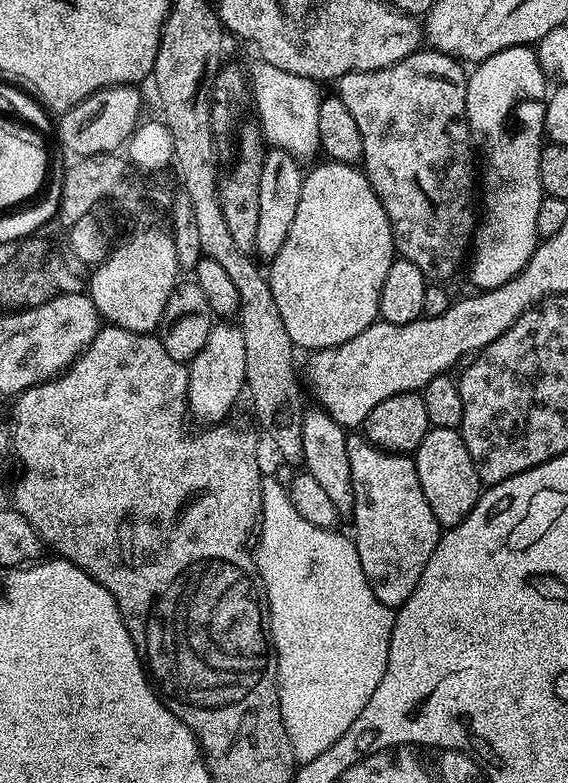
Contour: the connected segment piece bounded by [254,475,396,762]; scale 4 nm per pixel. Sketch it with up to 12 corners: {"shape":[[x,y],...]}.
{"shape":[[261,479],[256,568],[297,761],[366,710],[396,621]]}

